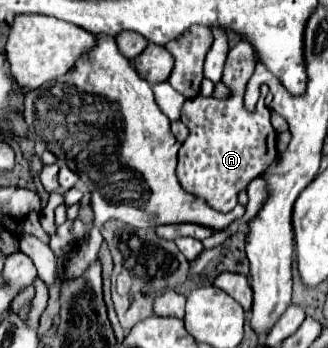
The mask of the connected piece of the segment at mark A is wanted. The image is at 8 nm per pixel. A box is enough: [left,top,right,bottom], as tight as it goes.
[177,41,279,213]

